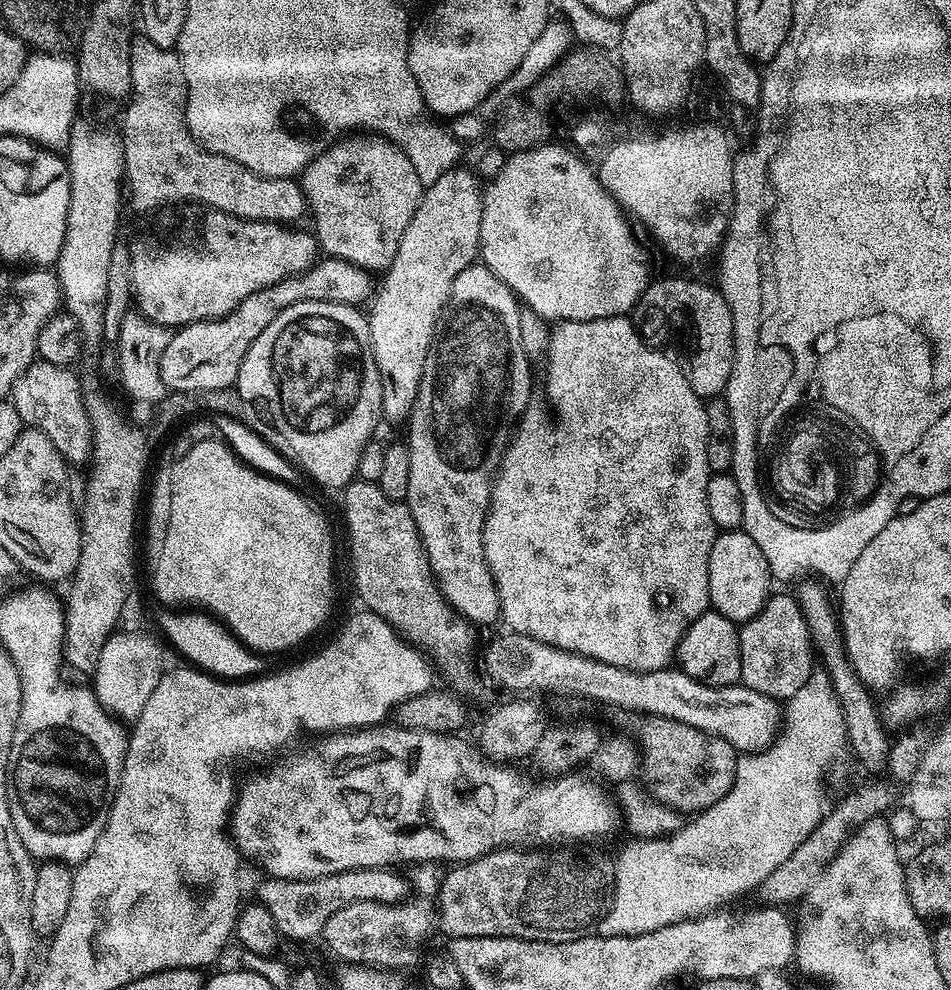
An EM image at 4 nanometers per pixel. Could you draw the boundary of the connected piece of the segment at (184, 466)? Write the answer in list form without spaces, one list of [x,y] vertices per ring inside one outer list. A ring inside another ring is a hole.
[[[223,439],[198,442],[185,457],[177,459],[172,465],[172,493],[166,496],[166,502],[172,507],[172,532],[168,536],[168,544],[164,544],[164,557],[160,560],[160,572],[150,573],[152,588],[156,591],[157,601],[193,601],[216,608],[223,616],[228,616],[252,644],[260,644],[260,648],[280,648],[280,644],[288,644],[295,649],[311,632],[316,632],[328,620],[332,612],[332,536],[328,533],[328,524],[307,504],[305,497],[298,493],[291,483],[280,478],[273,478],[265,473],[249,468],[231,448],[224,452],[227,444],[220,448]]]

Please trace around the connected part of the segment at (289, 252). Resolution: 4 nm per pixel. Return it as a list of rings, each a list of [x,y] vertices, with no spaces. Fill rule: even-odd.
[[[208,210],[203,213],[197,220],[192,220],[189,224],[180,224],[177,228],[168,228],[165,232],[152,232],[149,236],[136,236],[132,241],[126,244],[129,258],[129,290],[131,292],[131,303],[139,315],[144,316],[154,324],[160,324],[161,327],[175,330],[183,328],[186,324],[202,322],[203,320],[217,320],[226,314],[230,314],[246,298],[260,290],[266,290],[267,287],[274,286],[290,278],[297,276],[300,272],[305,272],[312,268],[318,260],[318,245],[315,235],[311,231],[303,232],[300,226],[285,226],[283,224],[271,224],[265,220],[243,220],[237,216],[231,216],[225,212]]]

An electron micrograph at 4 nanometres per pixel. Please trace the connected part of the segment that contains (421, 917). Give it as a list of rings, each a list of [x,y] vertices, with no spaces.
[[[354,902],[338,914],[330,914],[330,922],[326,922],[322,933],[322,940],[328,943],[328,948],[337,956],[344,960],[348,966],[367,966],[379,968],[381,970],[393,970],[392,968],[412,968],[417,967],[416,951],[420,948],[420,939],[428,932],[428,912],[420,904],[405,902],[402,904],[379,904],[378,902]]]

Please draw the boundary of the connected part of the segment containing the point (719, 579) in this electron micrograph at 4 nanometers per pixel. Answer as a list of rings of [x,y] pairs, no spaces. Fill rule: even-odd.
[[[743,530],[721,531],[710,550],[708,603],[711,611],[730,618],[738,626],[742,625],[762,610],[773,591],[772,587],[772,571],[762,550],[758,550],[758,542],[754,542],[754,538]]]

